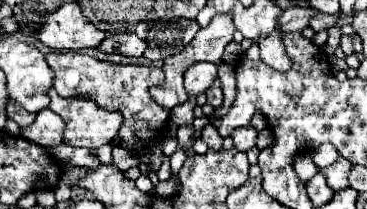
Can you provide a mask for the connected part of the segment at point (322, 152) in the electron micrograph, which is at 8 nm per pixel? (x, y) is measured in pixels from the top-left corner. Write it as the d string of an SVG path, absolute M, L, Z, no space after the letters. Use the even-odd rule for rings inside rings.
M324 143L314 148L313 153L311 149L309 155L320 169L331 165L340 157L336 148L330 143Z

